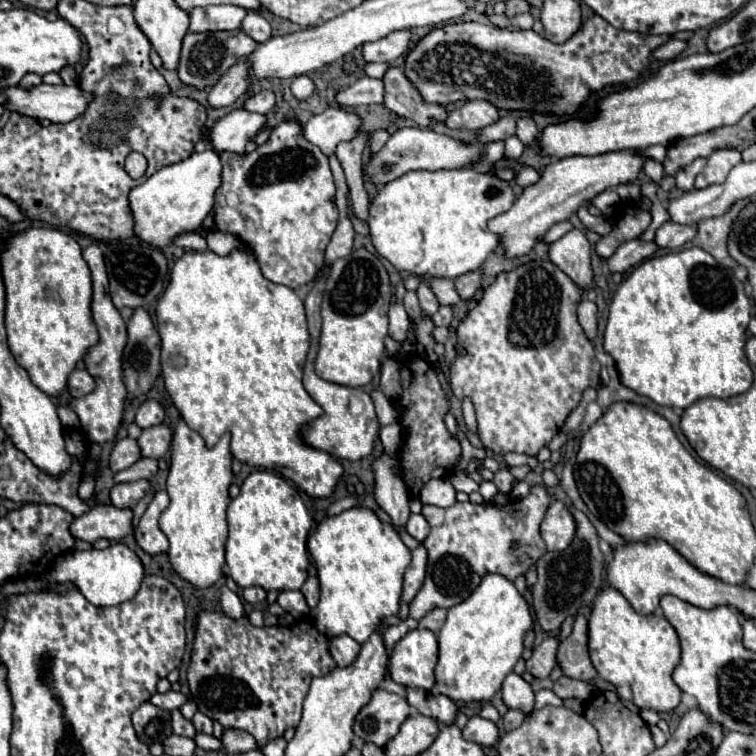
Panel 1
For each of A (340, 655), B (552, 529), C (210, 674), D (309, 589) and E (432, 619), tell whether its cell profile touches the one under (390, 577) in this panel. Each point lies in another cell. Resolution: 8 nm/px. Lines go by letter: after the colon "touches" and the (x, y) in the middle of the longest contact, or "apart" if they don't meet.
A: touches (348, 636)
B: apart
C: touches (317, 630)
D: touches (319, 590)
E: apart

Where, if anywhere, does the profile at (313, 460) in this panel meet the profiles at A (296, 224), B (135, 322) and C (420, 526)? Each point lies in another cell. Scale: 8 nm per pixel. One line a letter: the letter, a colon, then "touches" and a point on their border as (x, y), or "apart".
A: touches (268, 278)
B: touches (160, 349)
C: apart

